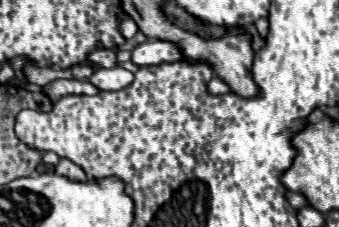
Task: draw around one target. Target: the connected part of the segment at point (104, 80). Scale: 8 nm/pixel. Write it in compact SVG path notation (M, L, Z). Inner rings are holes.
M116 65L112 69L98 69L92 73L92 77L88 79L94 87L98 87L100 91L118 91L124 89L132 83L134 75L130 71L126 71L124 67Z

